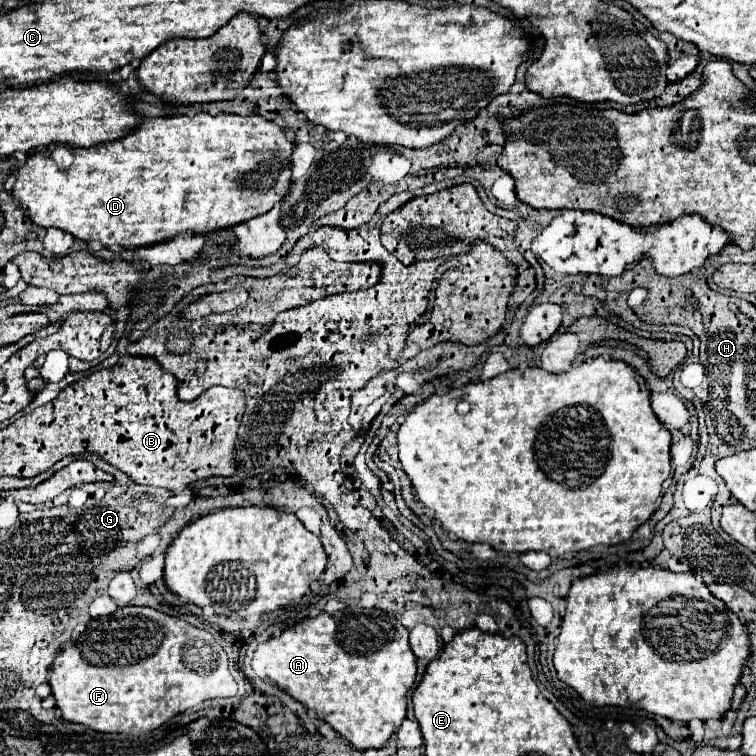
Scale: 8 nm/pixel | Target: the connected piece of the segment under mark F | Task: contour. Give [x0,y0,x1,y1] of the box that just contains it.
[49,605,237,737]

